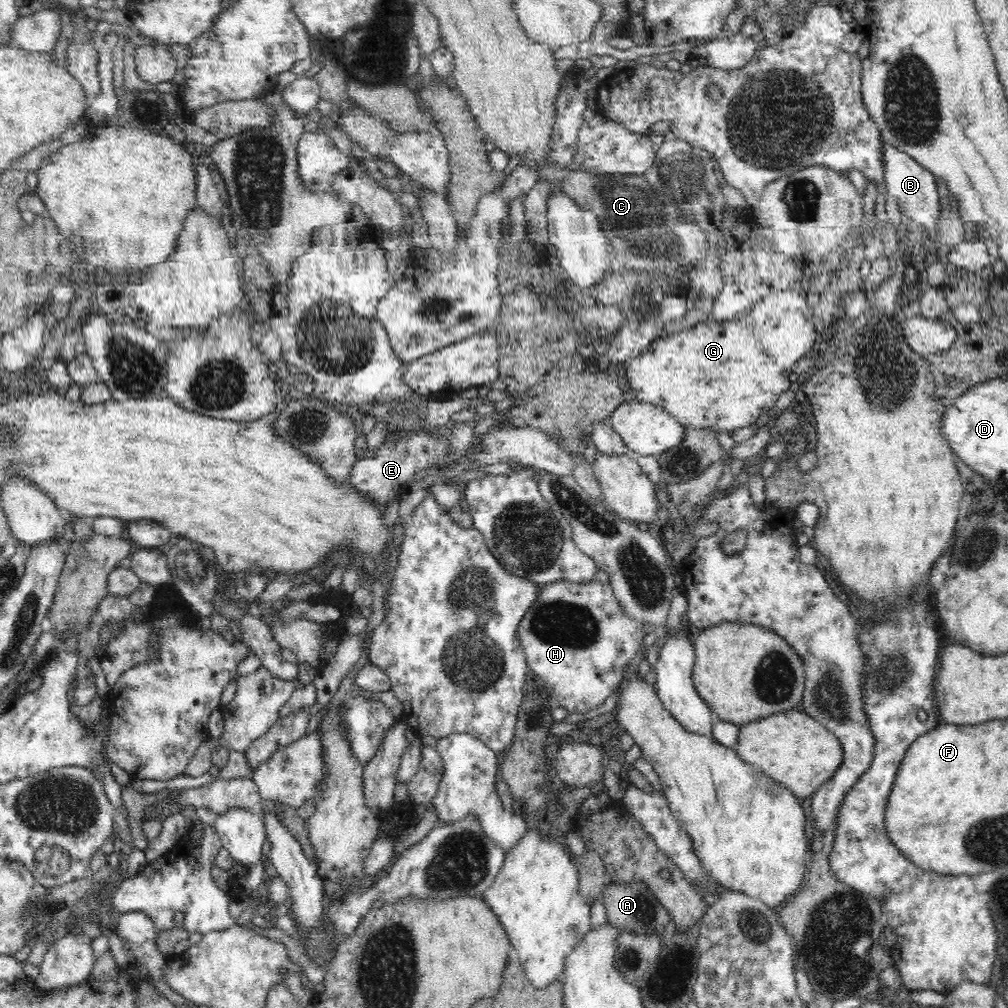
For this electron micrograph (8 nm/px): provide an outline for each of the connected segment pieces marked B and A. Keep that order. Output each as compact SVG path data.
M886 141L881 142L880 150L884 175L882 184L886 185L887 198L895 201L901 216L905 216L912 222L924 227L929 234L929 238L932 238L936 223L939 221L938 214L940 214L939 196L936 191L938 188L936 188L934 175L930 174L912 157L900 152L895 146Z
M634 882L634 884L608 883L604 890L602 903L606 908L607 922L618 928L620 932L627 930L640 936L659 936L670 924L670 913L657 901L652 891L643 882Z

